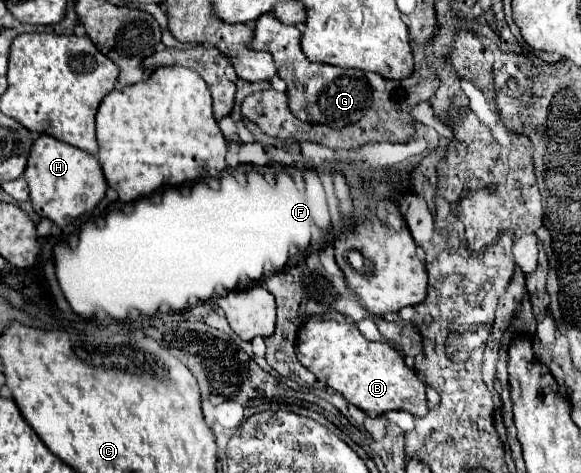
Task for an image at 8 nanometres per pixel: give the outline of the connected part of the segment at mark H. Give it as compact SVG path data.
M39 135L35 139L23 177L29 183L35 211L59 227L73 223L85 213L91 213L107 193L107 181L99 159L49 135Z

